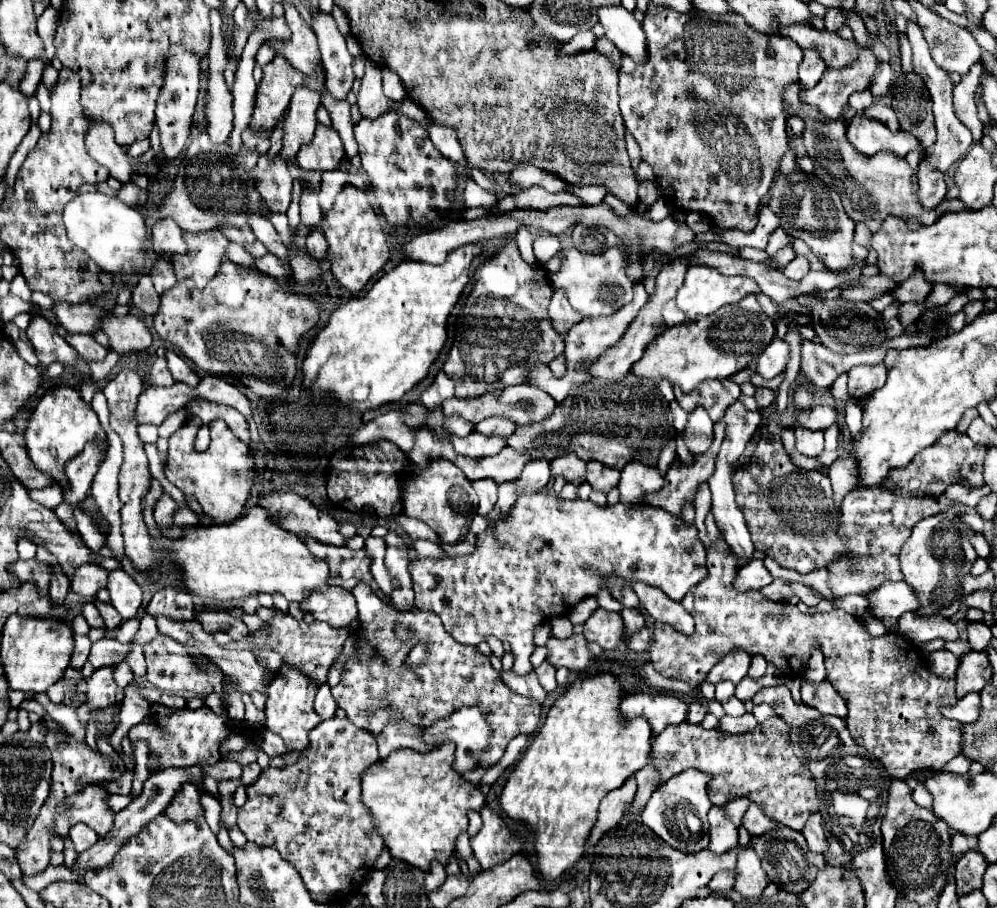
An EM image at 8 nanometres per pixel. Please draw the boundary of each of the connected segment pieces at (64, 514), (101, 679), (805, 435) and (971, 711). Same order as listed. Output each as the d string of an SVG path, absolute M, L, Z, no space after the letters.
M61 503L61 505L55 509L55 513L57 513L57 517L59 517L67 527L73 529L73 507L71 507L71 505Z
M113 667L97 669L89 679L85 679L85 683L87 683L85 693L87 701L81 707L77 707L77 719L83 727L89 723L89 713L93 709L115 705L115 691L117 691L117 685L113 681Z
M797 427L795 439L797 439L797 451L805 457L817 457L823 451L823 431L807 431Z
M967 693L955 705L941 707L941 713L947 719L955 719L955 721L959 721L963 725L977 721L979 711L981 711L981 707L979 707L979 693Z

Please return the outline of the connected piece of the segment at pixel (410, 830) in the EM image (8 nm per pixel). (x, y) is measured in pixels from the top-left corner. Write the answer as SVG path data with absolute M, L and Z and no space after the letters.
M447 741L427 753L415 753L411 749L395 751L389 759L381 759L379 763L371 765L361 775L361 789L363 789L363 803L369 807L373 815L375 829L383 837L383 843L391 857L401 859L421 871L429 871L431 861L439 861L447 865L449 857L455 851L455 839L459 833L467 831L467 811L479 811L485 805L485 795L477 791L473 783L467 783L459 773L451 769L455 753L455 743Z

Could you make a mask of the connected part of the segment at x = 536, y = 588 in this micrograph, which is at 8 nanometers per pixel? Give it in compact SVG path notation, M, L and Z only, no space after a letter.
M543 491L543 493L521 493L517 505L505 517L501 517L495 523L491 523L485 529L485 533L481 533L477 537L477 549L473 551L473 555L469 555L469 557L455 557L455 559L417 559L417 561L411 561L409 571L411 571L411 577L413 577L413 589L415 589L415 609L419 609L419 611L431 611L431 613L439 615L439 619L443 621L445 631L455 641L459 641L463 645L473 645L475 647L475 645L483 643L485 637L497 637L499 641L507 641L511 645L513 655L515 655L513 673L517 673L517 675L527 675L527 673L533 671L533 665L529 663L529 657L531 657L531 653L535 649L535 645L531 643L533 641L535 627L539 623L543 623L545 617L561 615L561 603L565 603L565 605L577 605L583 597L595 595L599 591L601 577L607 577L607 575L613 573L617 577L623 577L627 583L629 583L629 579L637 579L637 581L643 581L643 583L647 583L651 587L659 587L673 601L681 601L691 587L695 587L697 583L701 583L707 577L705 547L703 547L701 539L697 537L697 527L695 525L687 525L681 517L671 515L671 513L663 511L661 507L649 507L649 505L637 505L637 507L631 507L629 509L623 503L617 503L613 507L597 507L591 501L581 501L581 499L565 501L565 499L559 499L555 493L547 493L547 491Z

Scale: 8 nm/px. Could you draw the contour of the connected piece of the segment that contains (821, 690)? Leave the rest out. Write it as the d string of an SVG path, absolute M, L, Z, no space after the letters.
M821 681L817 685L803 683L801 685L801 701L815 707L817 711L827 713L827 715L835 715L835 717L841 717L841 719L847 717L845 699L827 681Z

